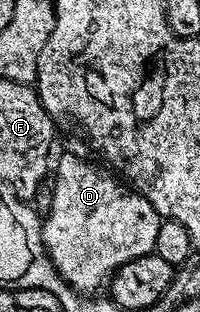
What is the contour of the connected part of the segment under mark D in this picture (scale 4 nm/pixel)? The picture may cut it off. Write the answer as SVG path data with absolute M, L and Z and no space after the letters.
M66 153L57 165L55 162L54 173L55 169L50 206L46 211L48 215L46 217L45 214L41 222L43 243L62 279L79 293L92 293L90 291L99 287L102 278L104 281L122 265L153 252L162 218L143 195L118 180L107 168L100 169L88 161L77 159L72 153Z

